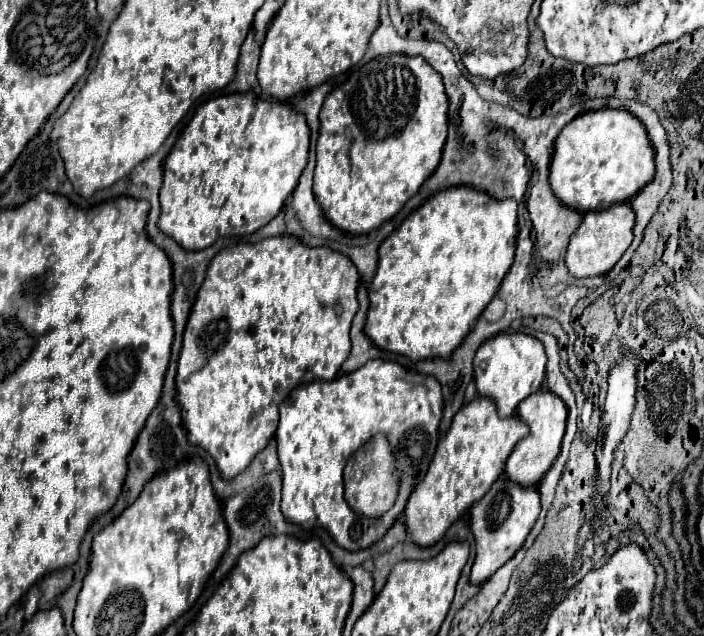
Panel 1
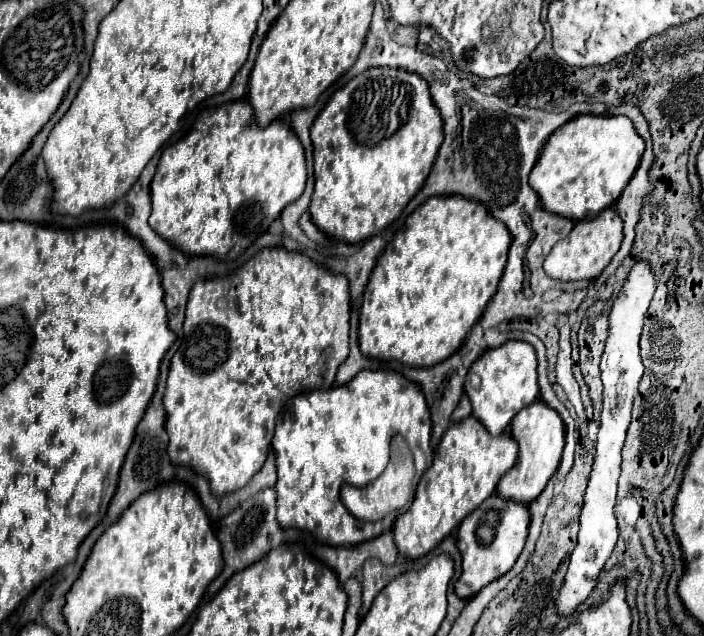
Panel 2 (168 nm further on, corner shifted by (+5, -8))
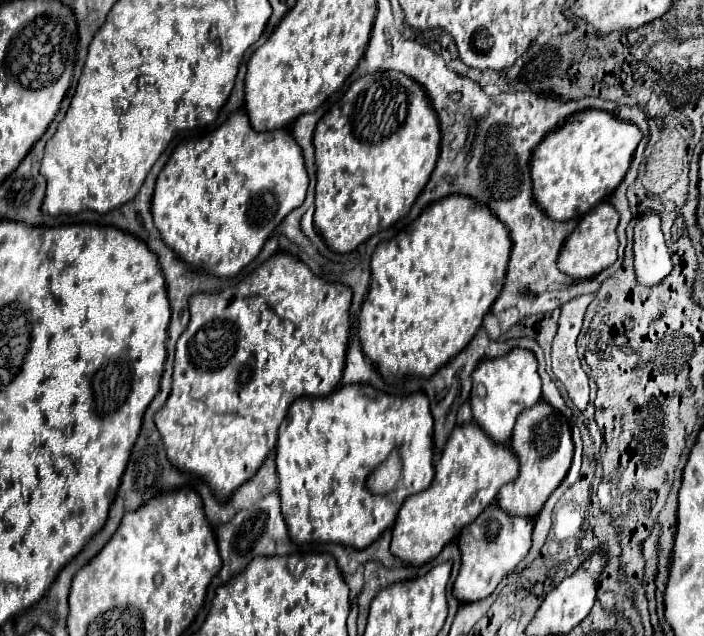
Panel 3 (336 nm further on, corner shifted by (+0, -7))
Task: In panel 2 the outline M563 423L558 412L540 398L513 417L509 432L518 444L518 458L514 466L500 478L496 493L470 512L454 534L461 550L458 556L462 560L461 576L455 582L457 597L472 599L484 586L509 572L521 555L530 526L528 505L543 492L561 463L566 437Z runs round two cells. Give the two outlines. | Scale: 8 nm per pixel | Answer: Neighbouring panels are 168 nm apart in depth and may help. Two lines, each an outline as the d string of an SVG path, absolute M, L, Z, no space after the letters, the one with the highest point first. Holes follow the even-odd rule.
M540 398L517 412L510 422L509 432L518 444L518 458L514 466L500 478L496 487L499 496L526 505L537 499L561 463L566 437L563 423L558 412Z
M493 493L474 512L470 512L454 534L461 550L458 556L462 560L461 576L455 582L457 597L472 599L484 586L509 572L525 546L529 526L528 505L507 500L498 493Z

